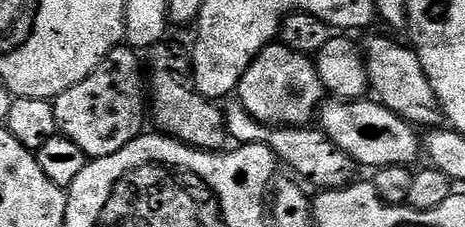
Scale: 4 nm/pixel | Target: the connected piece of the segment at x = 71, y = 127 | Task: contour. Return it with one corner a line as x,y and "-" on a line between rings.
121,46
115,48
108,57
106,57
103,62
98,65
93,72
91,72
85,80
78,82
78,86
74,86
70,90
66,90
57,96
54,101
54,107
56,110
56,127
58,129
59,135
65,136
70,142
74,142
74,146
78,146
78,150
82,150
85,156
97,160
98,158
106,158
110,154
118,154
118,150
122,150
122,146
126,146
130,142
134,142
137,136
141,135
145,131
144,120
146,124
146,76
142,71
142,60
136,56
137,53
133,51
131,47

